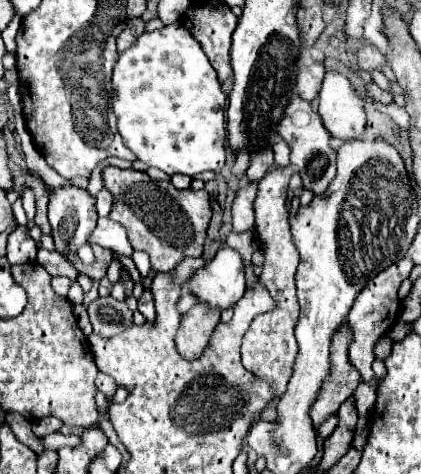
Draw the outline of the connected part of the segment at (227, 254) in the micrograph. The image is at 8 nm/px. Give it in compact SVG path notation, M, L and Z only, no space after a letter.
M220 247L212 261L188 277L192 295L212 309L228 309L244 295L244 265L230 247Z

